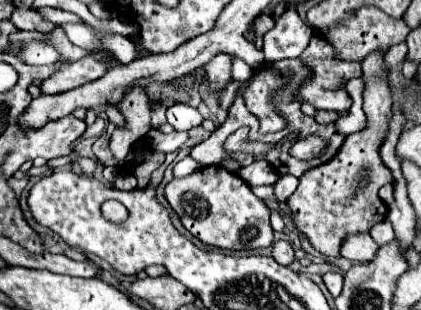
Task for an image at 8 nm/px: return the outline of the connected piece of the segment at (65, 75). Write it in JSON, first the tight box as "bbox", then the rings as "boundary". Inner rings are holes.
{"bbox":[40,56,118,94],"boundary":[[[86,56],[74,64],[62,66],[60,70],[56,68],[46,80],[42,80],[40,84],[40,92],[42,94],[62,94],[68,92],[72,88],[78,88],[80,84],[86,84],[90,80],[98,80],[108,68],[116,66],[118,60],[114,60],[110,66],[98,62],[92,56]]]}

